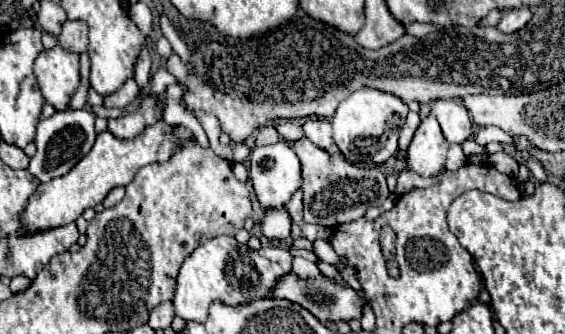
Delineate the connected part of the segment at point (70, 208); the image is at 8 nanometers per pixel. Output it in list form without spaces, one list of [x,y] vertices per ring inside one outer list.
[[[163,120],[149,126],[135,140],[117,140],[113,134],[101,132],[91,152],[77,166],[73,166],[65,176],[53,178],[37,186],[37,190],[27,200],[25,210],[21,212],[23,230],[33,234],[75,222],[87,208],[93,208],[95,204],[103,202],[109,190],[113,190],[115,186],[127,186],[141,166],[153,162],[165,162],[175,152],[175,148],[177,142],[171,136],[171,126],[163,124]]]

